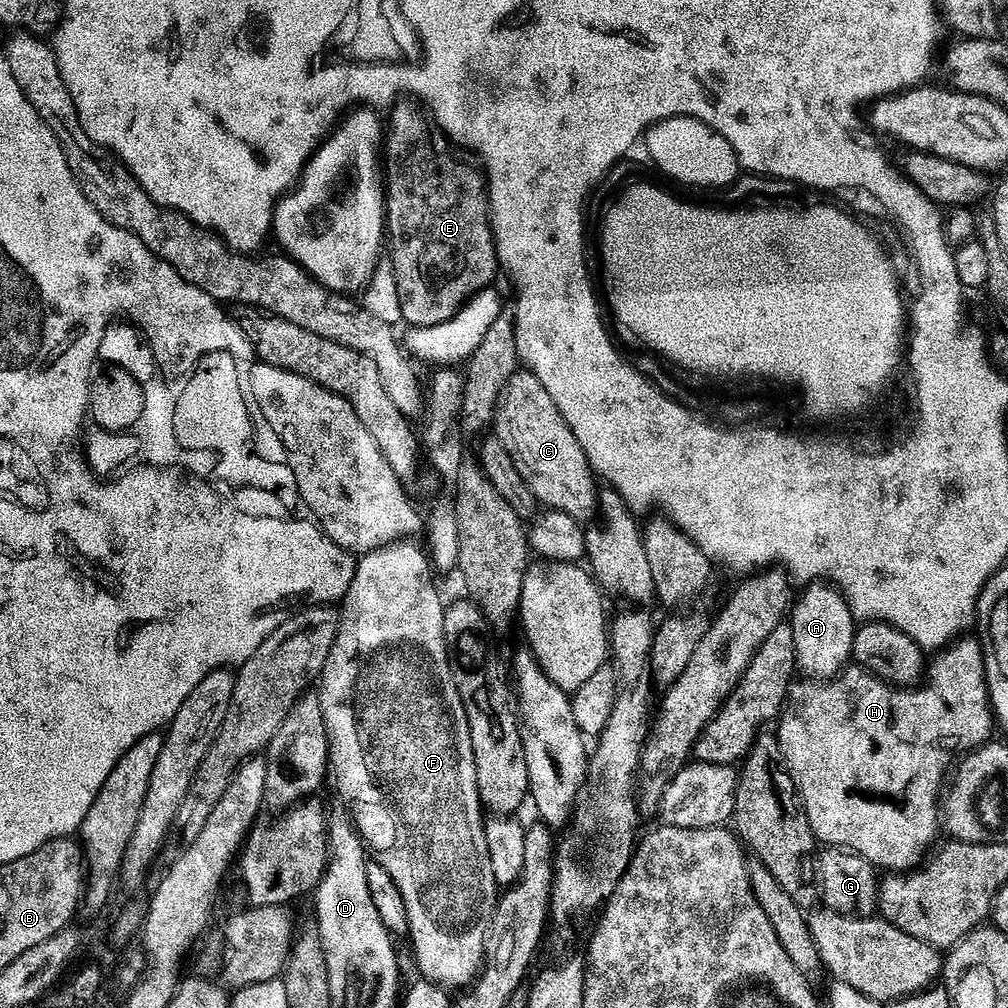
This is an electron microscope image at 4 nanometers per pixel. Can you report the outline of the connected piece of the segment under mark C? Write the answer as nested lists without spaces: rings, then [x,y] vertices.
[[[520,370],[509,381],[496,413],[494,436],[510,450],[510,458],[514,458],[526,486],[534,490],[545,509],[570,514],[570,518],[581,522],[597,515],[598,477],[582,446],[578,446],[578,438],[566,426],[566,418],[554,406],[554,398],[546,394],[546,386],[538,382],[534,373]]]

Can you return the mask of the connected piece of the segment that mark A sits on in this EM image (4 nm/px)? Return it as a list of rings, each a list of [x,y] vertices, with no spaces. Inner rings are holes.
[[[813,582],[803,589],[800,601],[793,603],[790,608],[790,623],[794,630],[794,646],[796,647],[796,663],[801,673],[805,672],[805,677],[821,676],[821,681],[827,682],[840,675],[849,667],[852,660],[852,647],[856,637],[858,621],[848,609],[848,603],[843,595],[831,583]]]

